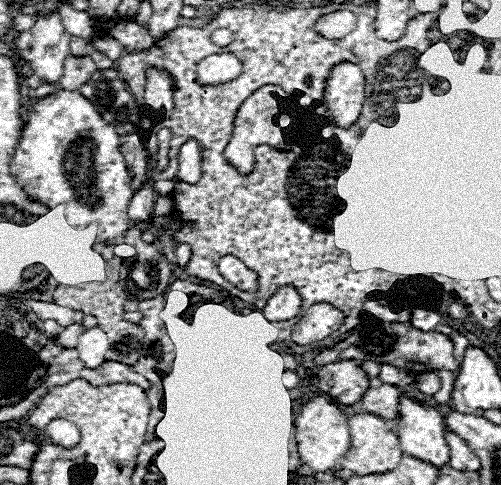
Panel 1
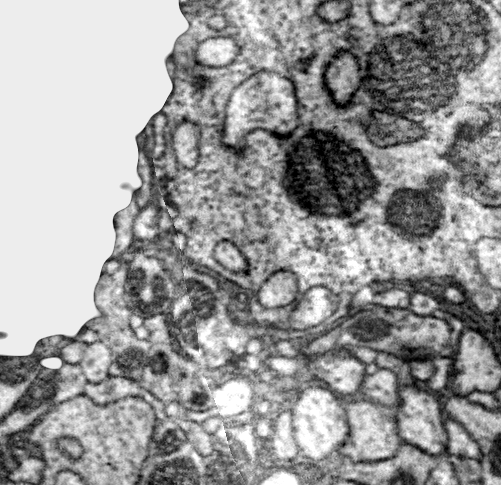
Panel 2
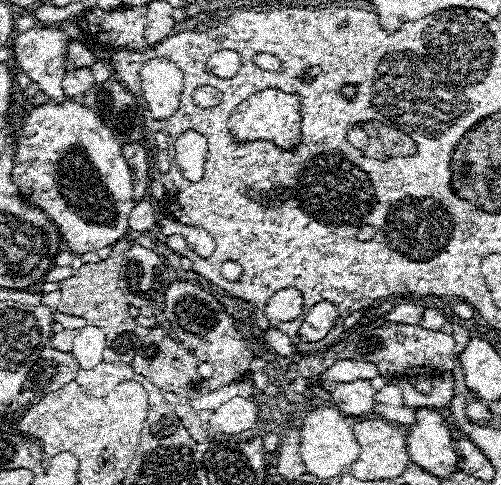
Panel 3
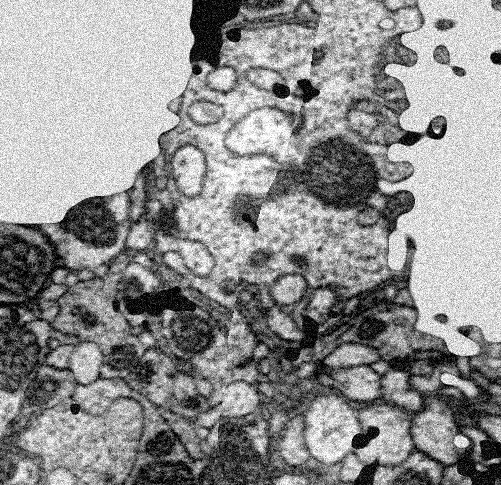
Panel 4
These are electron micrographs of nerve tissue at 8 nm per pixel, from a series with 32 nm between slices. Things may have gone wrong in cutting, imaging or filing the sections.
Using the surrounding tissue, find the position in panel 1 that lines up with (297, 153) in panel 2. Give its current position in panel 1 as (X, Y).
(301, 168)

